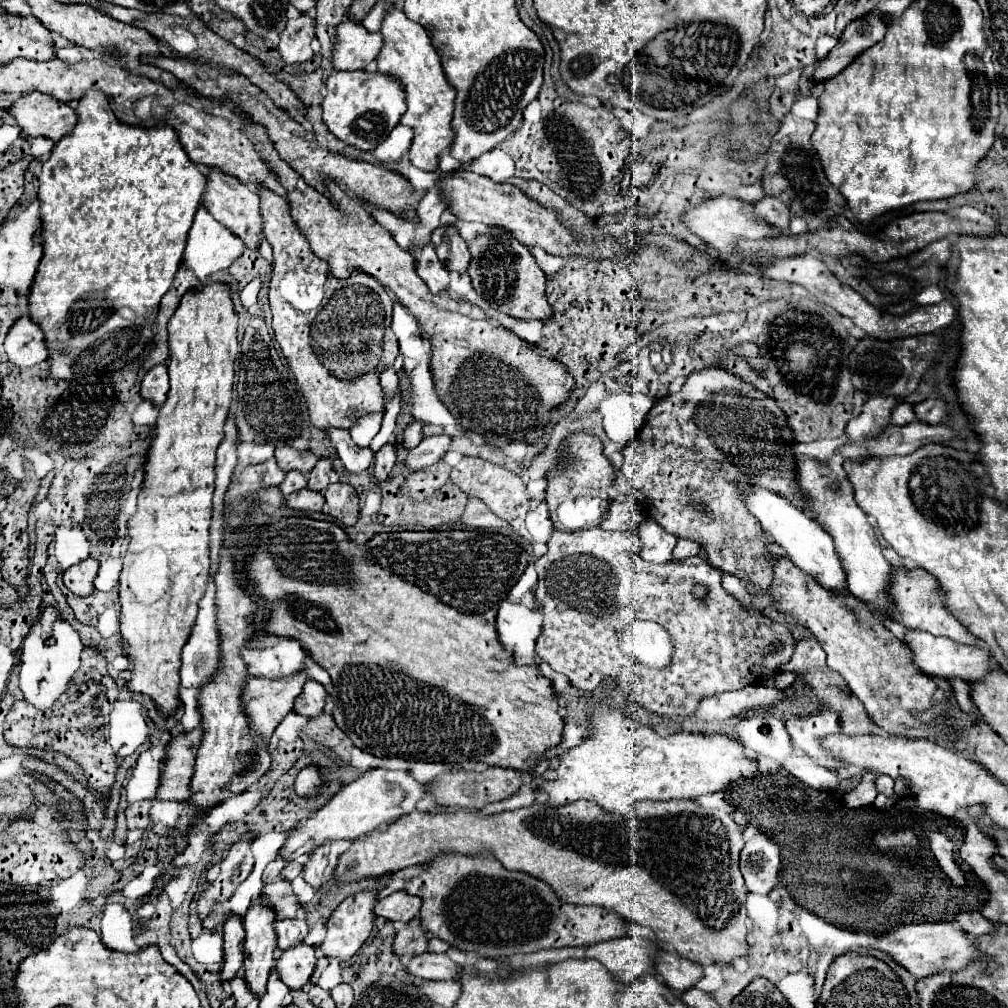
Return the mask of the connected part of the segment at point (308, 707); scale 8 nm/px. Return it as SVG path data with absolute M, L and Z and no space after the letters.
M310 679L310 681L306 681L302 693L296 697L294 711L300 715L306 715L306 717L316 717L322 713L324 701L326 701L324 685Z

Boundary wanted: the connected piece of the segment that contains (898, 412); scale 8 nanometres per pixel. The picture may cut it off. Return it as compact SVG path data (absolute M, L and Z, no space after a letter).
M900 403L894 411L892 411L892 415L894 415L894 423L898 425L904 425L906 421L914 421L916 419L916 415L914 415L914 405L910 405L910 403Z

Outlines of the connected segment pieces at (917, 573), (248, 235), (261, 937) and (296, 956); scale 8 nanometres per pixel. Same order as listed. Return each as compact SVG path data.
M898 569L894 573L894 597L898 597L898 609L902 609L902 625L906 629L920 629L932 635L950 637L962 645L978 645L980 637L970 633L962 621L958 621L958 617L946 607L942 593L944 591L938 589L938 581L924 569Z
M208 169L206 173L206 187L202 193L202 205L208 209L208 213L222 223L224 227L228 227L232 233L236 233L250 249L258 247L260 241L260 229L262 229L262 221L260 221L260 199L258 193L250 187L250 185L242 185L242 181L238 181L238 177L232 177L220 169Z
M252 901L244 915L244 977L260 997L266 991L266 981L274 969L276 949L276 911L264 901Z
M298 943L282 951L282 955L276 961L276 971L290 989L302 989L302 985L310 981L314 965L316 965L314 947L306 943Z

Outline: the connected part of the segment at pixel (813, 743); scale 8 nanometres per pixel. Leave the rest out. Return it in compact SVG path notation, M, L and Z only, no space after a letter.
M804 637L798 639L794 643L794 655L788 663L780 665L780 673L796 673L798 677L802 677L804 681L808 681L808 687L816 691L818 699L820 699L820 711L808 717L788 717L788 733L792 737L792 743L802 749L810 759L814 759L820 767L828 769L828 771L840 771L842 769L842 761L838 757L834 757L830 751L826 751L822 747L822 739L826 735L870 735L872 733L872 721L864 709L864 705L850 693L846 681L842 681L842 677L838 677L838 673L834 673L826 661L824 661L824 651L818 645L818 641L814 637Z

